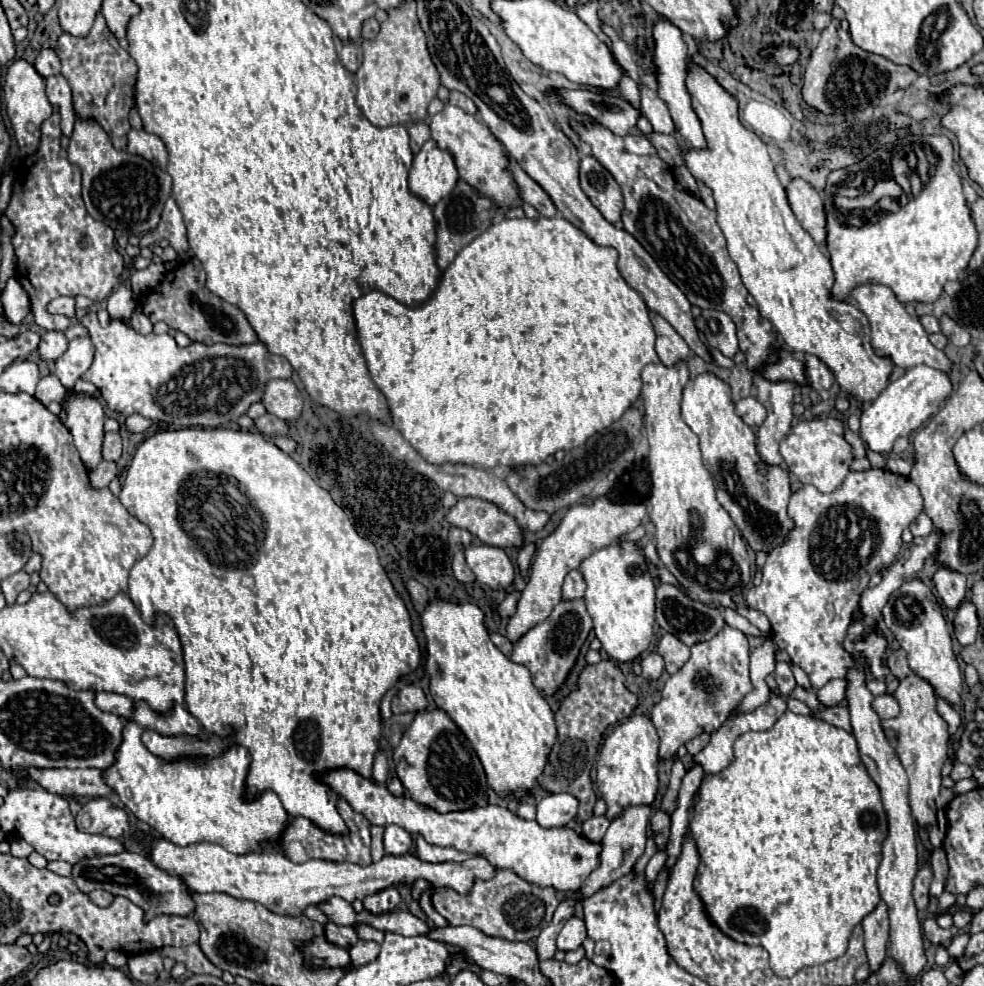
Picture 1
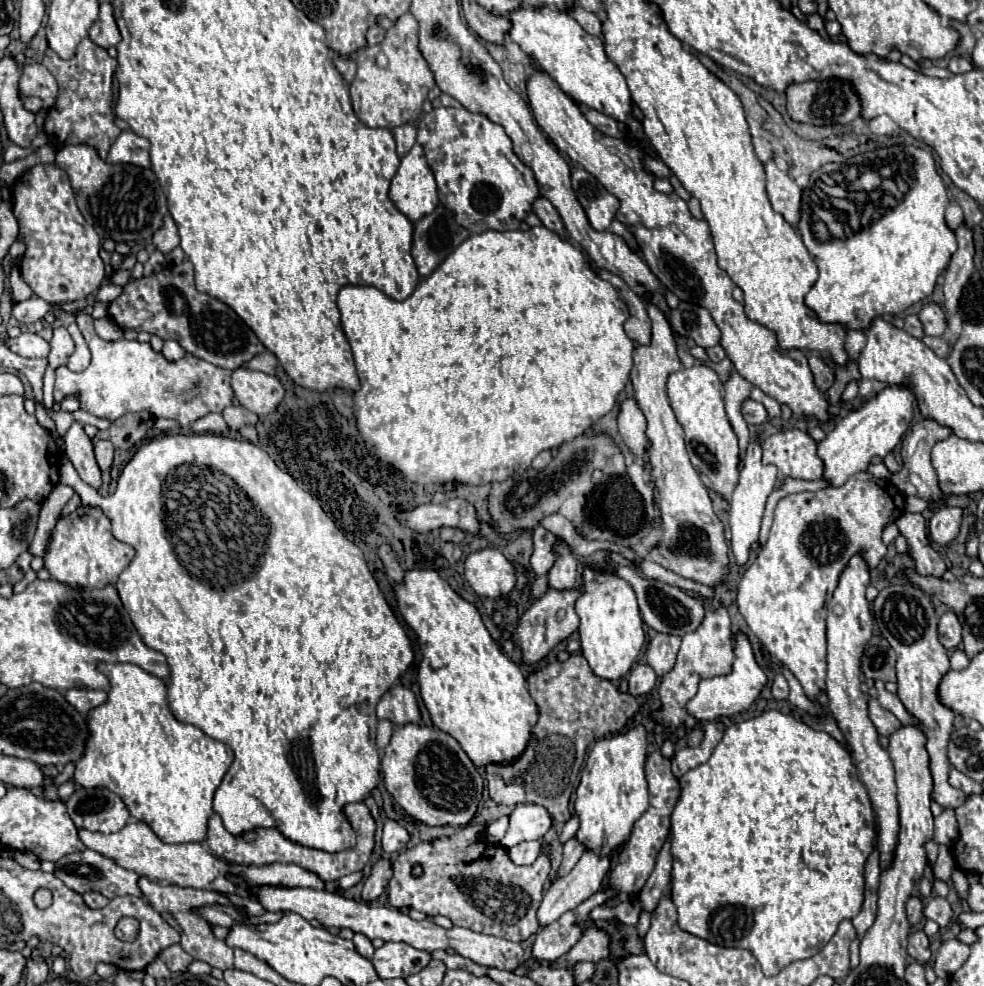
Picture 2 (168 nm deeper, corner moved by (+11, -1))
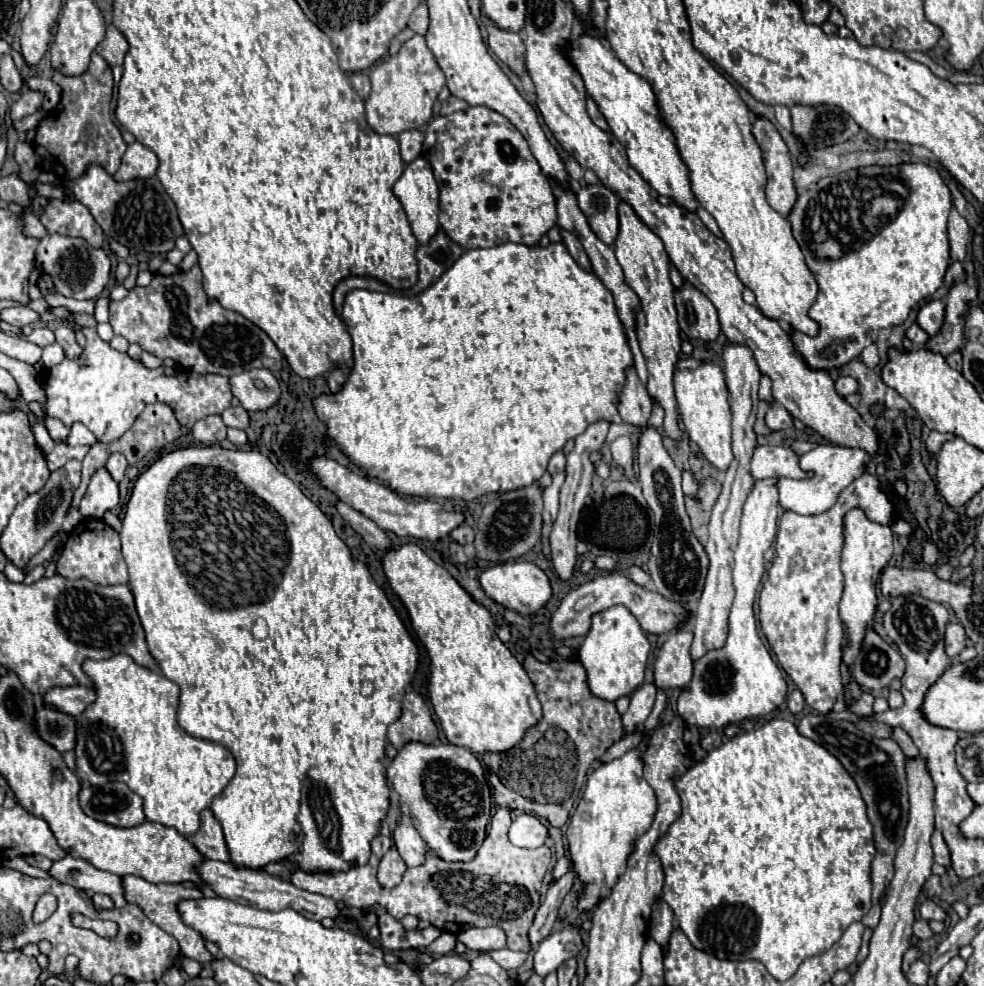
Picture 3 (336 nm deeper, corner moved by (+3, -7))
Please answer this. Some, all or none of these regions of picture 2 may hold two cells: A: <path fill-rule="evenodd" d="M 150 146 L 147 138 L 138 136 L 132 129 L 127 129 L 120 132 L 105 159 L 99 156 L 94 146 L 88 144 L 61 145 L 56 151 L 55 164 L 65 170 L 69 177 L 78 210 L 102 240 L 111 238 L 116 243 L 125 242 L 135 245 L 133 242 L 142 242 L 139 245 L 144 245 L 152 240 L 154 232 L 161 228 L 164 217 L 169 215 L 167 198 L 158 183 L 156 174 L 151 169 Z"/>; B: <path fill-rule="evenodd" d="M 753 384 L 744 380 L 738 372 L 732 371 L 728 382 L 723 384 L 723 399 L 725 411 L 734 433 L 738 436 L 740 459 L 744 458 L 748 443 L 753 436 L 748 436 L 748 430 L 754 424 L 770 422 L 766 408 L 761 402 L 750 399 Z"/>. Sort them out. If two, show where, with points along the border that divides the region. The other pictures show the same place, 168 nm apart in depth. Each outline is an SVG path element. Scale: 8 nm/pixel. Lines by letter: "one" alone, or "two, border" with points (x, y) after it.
A: two, border (104, 160), (110, 163), (132, 163), (150, 169)
B: two, border (749, 397), (741, 404), (740, 413), (751, 426)

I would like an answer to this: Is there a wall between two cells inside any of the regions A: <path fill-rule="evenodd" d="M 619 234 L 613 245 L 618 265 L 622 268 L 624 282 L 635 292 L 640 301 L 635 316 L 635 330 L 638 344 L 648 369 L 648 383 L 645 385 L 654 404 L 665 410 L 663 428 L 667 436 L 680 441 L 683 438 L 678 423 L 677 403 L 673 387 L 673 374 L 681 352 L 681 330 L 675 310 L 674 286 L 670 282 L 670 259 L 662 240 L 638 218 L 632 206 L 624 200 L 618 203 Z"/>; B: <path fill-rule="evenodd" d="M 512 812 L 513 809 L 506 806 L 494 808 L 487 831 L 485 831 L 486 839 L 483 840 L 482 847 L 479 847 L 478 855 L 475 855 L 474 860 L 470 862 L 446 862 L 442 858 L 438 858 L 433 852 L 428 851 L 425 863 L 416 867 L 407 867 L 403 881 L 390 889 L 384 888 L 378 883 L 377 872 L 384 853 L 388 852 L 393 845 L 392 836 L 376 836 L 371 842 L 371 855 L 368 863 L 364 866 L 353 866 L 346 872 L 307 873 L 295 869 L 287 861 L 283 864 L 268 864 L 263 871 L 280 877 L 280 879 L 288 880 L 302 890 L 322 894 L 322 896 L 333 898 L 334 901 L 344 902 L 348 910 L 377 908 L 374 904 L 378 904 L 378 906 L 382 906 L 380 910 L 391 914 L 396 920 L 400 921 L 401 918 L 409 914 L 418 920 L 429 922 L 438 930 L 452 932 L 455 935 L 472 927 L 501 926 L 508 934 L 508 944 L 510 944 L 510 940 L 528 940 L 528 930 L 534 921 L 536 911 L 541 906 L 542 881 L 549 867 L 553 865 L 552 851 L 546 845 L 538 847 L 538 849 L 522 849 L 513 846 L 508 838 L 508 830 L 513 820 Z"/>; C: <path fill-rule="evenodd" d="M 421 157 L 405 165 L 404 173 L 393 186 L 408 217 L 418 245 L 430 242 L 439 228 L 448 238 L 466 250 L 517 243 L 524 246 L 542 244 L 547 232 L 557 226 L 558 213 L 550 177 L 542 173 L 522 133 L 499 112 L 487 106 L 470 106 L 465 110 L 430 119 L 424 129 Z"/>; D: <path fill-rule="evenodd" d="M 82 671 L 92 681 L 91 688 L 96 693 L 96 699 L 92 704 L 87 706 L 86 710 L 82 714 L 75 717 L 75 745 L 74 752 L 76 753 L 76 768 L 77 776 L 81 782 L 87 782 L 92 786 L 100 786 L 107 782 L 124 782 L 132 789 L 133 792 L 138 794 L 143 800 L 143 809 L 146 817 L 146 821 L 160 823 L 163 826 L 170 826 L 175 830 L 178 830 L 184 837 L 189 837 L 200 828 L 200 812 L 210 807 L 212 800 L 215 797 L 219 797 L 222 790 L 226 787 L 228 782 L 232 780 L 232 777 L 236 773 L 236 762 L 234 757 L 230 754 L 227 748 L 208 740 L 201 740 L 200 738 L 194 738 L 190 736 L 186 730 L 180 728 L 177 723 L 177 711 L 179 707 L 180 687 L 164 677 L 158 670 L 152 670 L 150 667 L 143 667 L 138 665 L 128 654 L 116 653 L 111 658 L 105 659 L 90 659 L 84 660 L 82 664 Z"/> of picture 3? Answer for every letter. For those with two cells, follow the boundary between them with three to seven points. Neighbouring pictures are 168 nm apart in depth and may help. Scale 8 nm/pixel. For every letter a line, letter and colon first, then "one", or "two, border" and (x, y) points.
A: one
B: one
C: two, border (421, 157), (429, 163), (437, 183), (437, 219), (440, 227)
D: one

